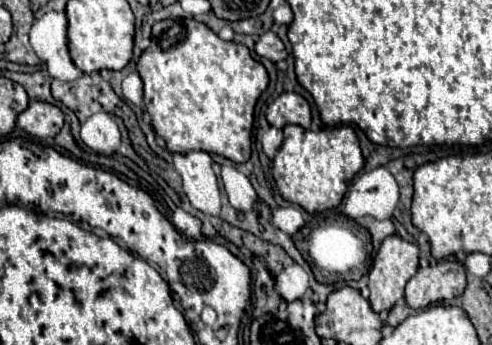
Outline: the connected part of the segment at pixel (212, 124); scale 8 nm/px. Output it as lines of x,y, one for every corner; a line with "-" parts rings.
193,18
161,20
153,24
151,46
141,54
137,62
137,74
145,86
143,104
151,116
151,126
157,138
165,142
169,152
187,154
193,150
203,150
225,156
235,164
249,160
253,110
257,98
267,88
267,70
263,64
251,58
247,46
221,40
211,28

